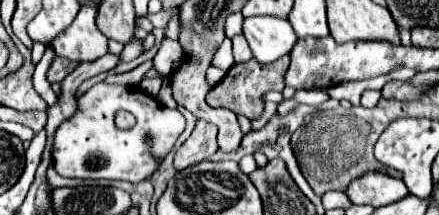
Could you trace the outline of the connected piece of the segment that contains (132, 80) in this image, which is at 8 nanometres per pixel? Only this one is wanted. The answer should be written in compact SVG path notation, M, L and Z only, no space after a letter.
M143 62L141 66L137 66L135 70L131 70L131 72L125 72L122 74L111 74L107 76L105 82L109 84L119 84L123 86L137 86L139 82L141 82L141 78L143 78L143 74L151 68L153 64L151 62Z

